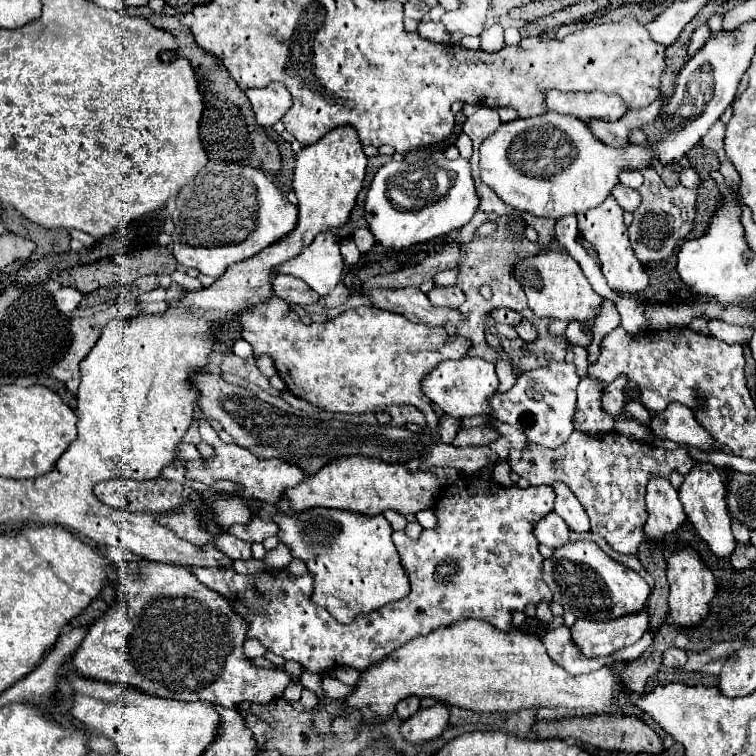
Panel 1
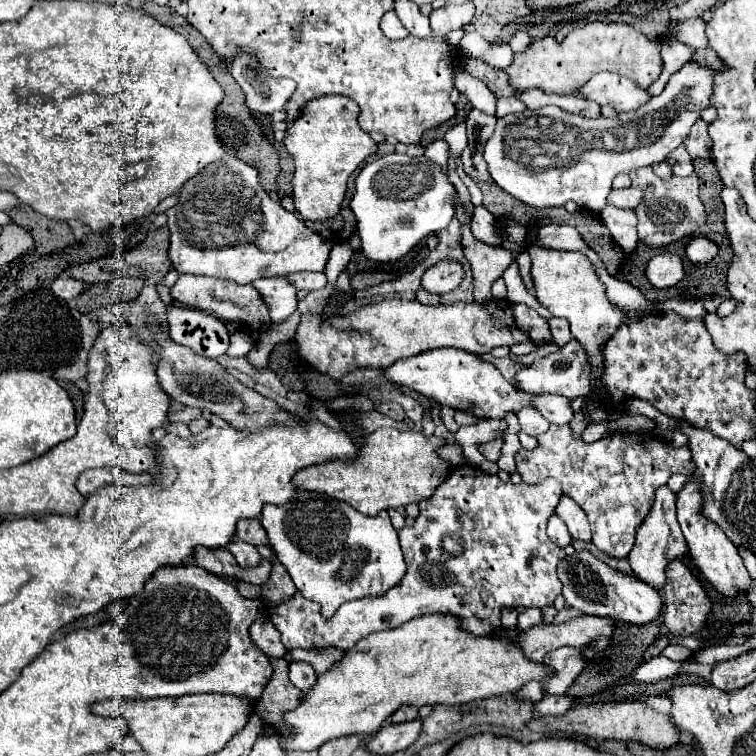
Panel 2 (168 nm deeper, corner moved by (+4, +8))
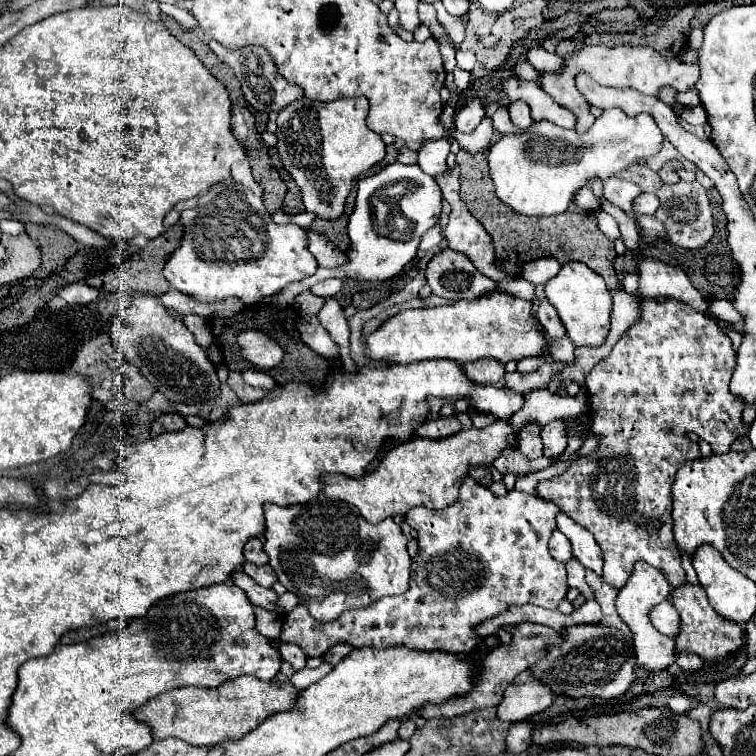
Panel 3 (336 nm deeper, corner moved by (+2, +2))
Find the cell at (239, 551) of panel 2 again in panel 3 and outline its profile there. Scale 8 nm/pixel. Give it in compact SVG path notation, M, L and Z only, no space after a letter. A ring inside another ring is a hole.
M242 563L242 569L262 587L272 587L272 583L276 583L276 575L272 571L270 565L254 565L254 563Z

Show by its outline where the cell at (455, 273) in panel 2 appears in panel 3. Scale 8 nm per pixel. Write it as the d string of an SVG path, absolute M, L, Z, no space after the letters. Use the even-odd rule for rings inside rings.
M442 249L430 259L426 281L434 295L452 301L478 299L496 289L496 283L482 275L464 253L452 249Z

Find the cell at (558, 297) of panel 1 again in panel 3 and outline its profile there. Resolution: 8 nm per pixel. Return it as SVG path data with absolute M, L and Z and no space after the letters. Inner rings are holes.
M578 261L564 263L560 273L546 283L546 299L556 307L558 317L562 319L566 333L574 345L588 345L596 347L604 341L610 329L610 303L612 295L604 283L604 279L594 273L590 267Z

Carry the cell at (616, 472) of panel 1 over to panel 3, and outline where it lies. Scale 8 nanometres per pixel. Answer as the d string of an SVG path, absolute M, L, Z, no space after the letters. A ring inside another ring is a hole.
M668 299L662 305L644 301L640 319L622 335L612 353L588 373L586 387L590 397L590 417L594 431L600 431L600 447L592 455L580 457L566 473L540 481L536 493L558 503L564 513L596 537L604 555L604 579L610 585L620 589L638 559L662 569L668 575L672 589L686 581L684 569L680 567L678 547L674 547L670 491L674 475L684 462L702 457L698 443L686 437L690 431L706 439L714 453L728 453L732 443L748 433L750 425L742 421L746 403L734 399L728 389L734 367L736 353L730 337L706 315L678 299Z

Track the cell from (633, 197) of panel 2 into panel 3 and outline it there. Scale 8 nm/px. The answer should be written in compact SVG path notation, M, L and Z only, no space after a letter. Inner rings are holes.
M640 193L638 199L634 199L634 211L642 215L652 215L658 209L658 197L652 193Z

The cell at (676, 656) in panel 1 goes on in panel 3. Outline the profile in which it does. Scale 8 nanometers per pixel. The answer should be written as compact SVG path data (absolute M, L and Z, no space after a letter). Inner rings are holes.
M674 653L674 663L682 669L682 671L696 671L702 667L702 659L694 653Z

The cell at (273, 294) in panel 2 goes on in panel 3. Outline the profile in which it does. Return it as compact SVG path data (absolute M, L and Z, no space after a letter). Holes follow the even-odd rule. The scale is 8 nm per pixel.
M398 161L386 165L376 175L358 181L356 207L348 221L348 237L352 243L348 249L350 263L342 269L330 270L319 267L314 275L290 283L279 293L264 298L261 302L276 311L276 308L292 306L298 293L331 277L384 281L398 275L402 267L416 257L422 235L438 223L440 211L442 191L438 189L434 177L426 175L418 165L404 165ZM276 299L280 299L280 303L276 303Z

